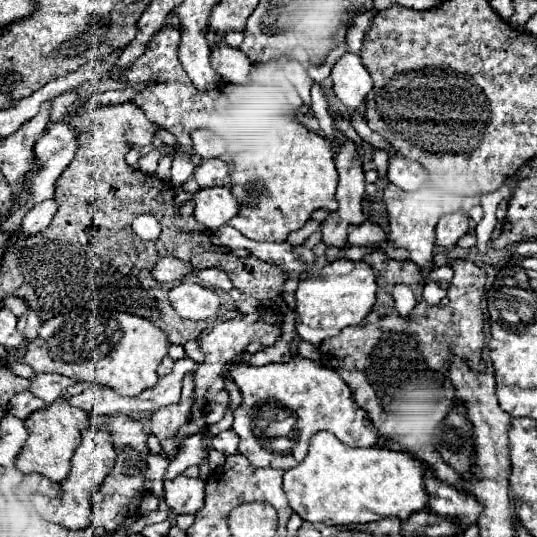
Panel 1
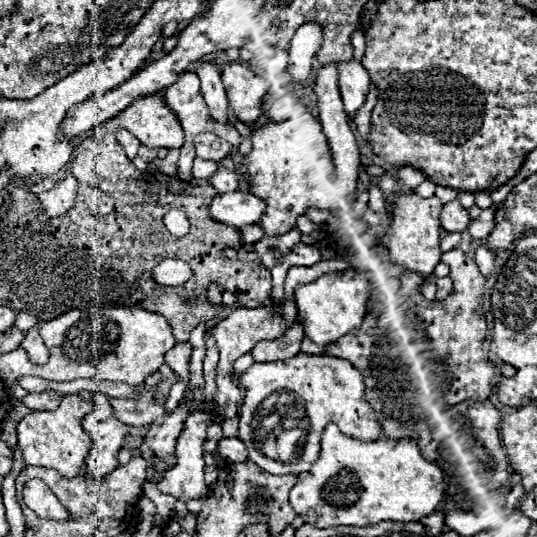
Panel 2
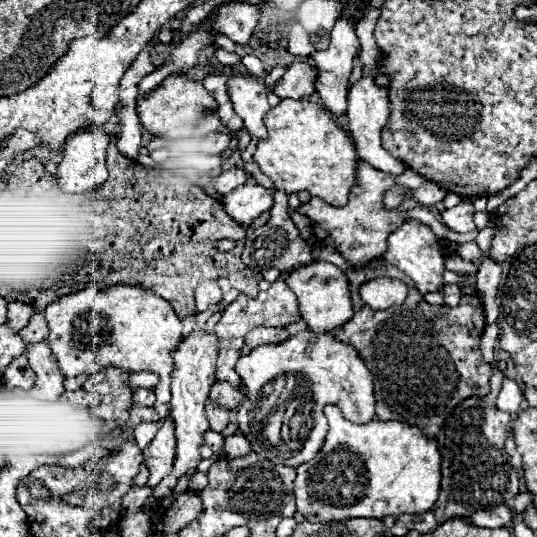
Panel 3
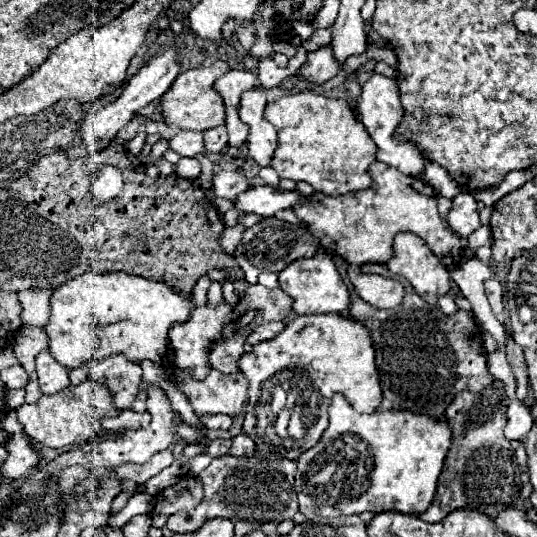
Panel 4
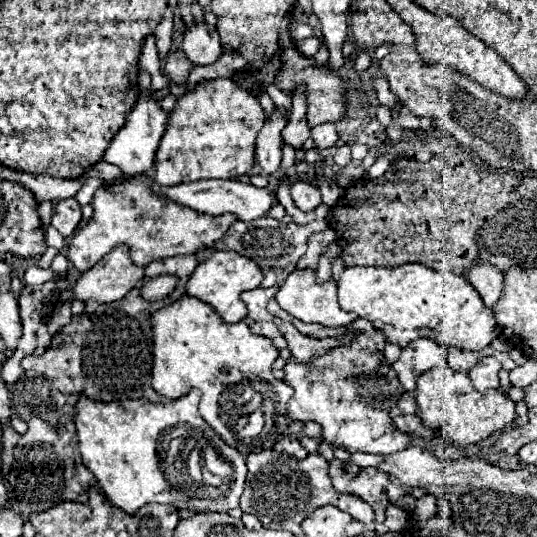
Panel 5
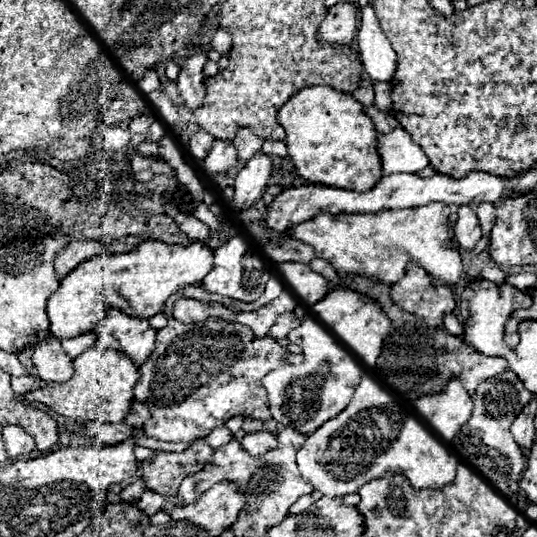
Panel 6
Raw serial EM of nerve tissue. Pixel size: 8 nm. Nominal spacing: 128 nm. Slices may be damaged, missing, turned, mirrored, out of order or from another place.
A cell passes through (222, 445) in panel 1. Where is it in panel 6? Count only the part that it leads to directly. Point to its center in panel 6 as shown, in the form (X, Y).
(260, 443)

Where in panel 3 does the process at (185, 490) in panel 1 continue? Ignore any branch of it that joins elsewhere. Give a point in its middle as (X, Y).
(195, 358)

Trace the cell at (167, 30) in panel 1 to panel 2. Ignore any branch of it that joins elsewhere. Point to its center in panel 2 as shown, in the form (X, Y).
(185, 99)

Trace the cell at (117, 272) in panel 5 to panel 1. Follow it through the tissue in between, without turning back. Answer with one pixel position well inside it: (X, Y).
(413, 216)

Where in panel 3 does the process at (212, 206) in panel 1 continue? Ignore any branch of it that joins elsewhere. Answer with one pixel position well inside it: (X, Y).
(245, 204)

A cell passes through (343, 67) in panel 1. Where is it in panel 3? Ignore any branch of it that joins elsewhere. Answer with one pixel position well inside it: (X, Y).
(369, 106)

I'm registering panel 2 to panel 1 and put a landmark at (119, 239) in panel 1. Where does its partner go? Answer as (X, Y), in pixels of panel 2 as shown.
(122, 244)

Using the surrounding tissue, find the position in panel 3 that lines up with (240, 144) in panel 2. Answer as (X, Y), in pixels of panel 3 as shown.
(237, 139)

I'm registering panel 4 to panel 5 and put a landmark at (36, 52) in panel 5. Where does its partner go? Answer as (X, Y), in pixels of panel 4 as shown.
(500, 52)

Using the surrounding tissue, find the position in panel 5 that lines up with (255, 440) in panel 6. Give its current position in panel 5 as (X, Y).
(291, 449)

